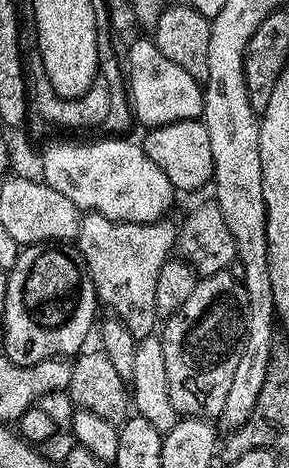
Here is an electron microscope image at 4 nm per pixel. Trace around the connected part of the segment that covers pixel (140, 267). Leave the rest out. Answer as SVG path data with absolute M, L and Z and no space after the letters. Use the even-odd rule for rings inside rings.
M88 213L81 218L78 246L94 281L97 300L121 319L138 341L153 334L158 327L154 289L158 289L158 269L173 254L178 234L177 224L116 223L105 215Z

